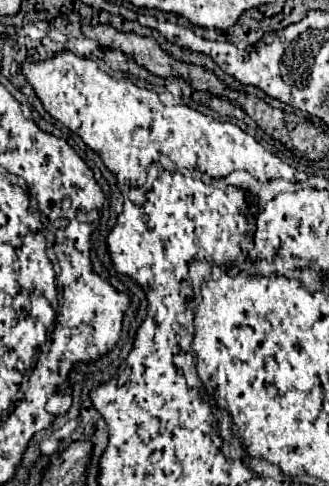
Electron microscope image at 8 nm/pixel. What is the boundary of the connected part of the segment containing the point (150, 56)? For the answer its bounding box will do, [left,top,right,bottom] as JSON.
[82,26,174,76]

